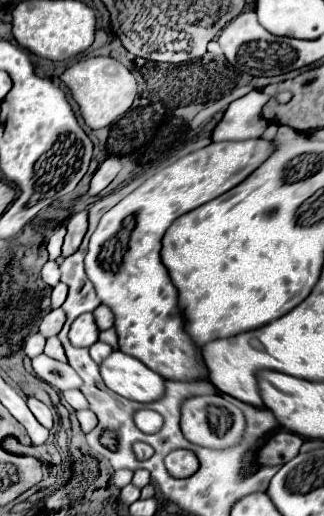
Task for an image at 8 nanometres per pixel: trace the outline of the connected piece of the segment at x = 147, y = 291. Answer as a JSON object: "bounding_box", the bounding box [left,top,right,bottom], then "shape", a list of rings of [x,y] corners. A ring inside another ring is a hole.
{"bounding_box":[85,139,273,379],"shape":[[[247,139],[247,141],[231,141],[231,143],[211,143],[203,149],[197,149],[181,159],[177,159],[173,165],[165,167],[163,171],[149,177],[141,187],[137,187],[133,193],[129,193],[125,199],[121,199],[113,209],[109,209],[95,233],[91,235],[87,257],[85,257],[85,271],[87,277],[93,281],[97,297],[103,305],[111,307],[115,313],[115,329],[119,335],[119,349],[127,355],[137,357],[143,361],[149,369],[159,371],[165,379],[201,379],[203,373],[207,373],[199,351],[191,343],[189,335],[183,329],[183,317],[177,309],[177,289],[173,287],[167,269],[161,263],[159,251],[161,251],[161,239],[167,231],[167,227],[183,213],[219,197],[221,193],[233,189],[239,185],[249,173],[253,173],[265,157],[269,157],[273,151],[273,143],[265,139]],[[129,233],[127,251],[123,255],[123,235]]]}

